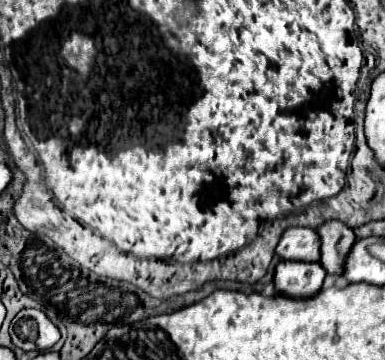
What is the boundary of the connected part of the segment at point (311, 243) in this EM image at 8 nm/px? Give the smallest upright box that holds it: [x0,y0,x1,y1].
[277,227,321,263]

